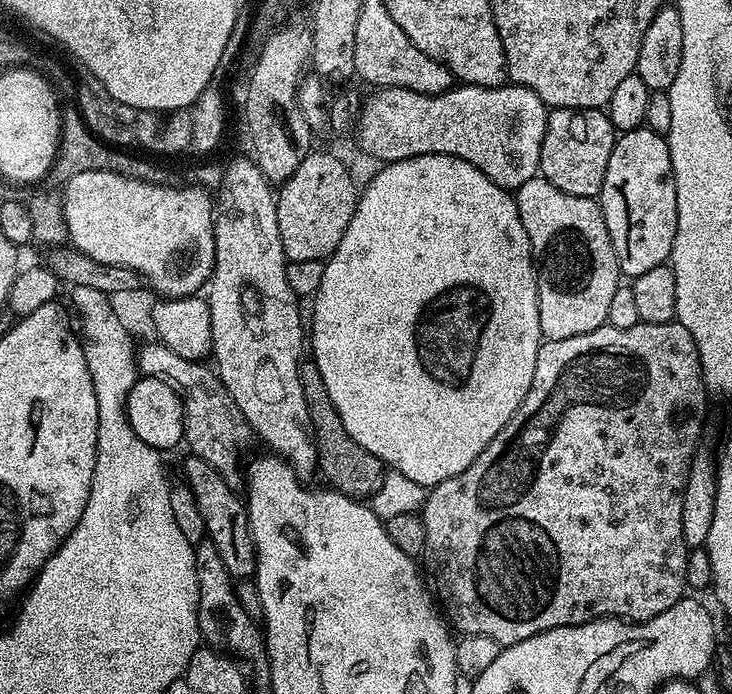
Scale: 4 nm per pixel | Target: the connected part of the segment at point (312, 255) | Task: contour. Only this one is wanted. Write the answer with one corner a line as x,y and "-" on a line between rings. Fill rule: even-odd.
313,150
290,174
290,178
279,185
276,197
278,214
278,234
282,238
284,258
289,262
327,261
334,254
358,199
358,184
352,181
348,168
336,156
328,152

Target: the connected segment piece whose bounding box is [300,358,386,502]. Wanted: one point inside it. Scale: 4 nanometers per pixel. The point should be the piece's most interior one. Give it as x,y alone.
350,469

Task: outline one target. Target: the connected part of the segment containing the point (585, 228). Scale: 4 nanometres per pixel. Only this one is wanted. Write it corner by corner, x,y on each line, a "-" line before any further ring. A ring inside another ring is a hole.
531,176
522,186
515,189
518,214
526,234
530,238
532,259
536,265
536,297
540,334
544,340
574,338
578,334
590,334
605,327
610,314
610,302
614,290
622,282
622,273
614,246
610,242
610,230
606,230
606,218
600,209
599,199
590,196
575,196
558,190
545,176

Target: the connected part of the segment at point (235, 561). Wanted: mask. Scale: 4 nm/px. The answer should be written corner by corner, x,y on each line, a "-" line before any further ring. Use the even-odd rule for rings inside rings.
189,455
184,464
183,483
194,494
198,502
198,510
202,510
202,522
207,539
218,550
222,558
222,566
233,578
248,578
256,571
256,551
252,540
252,531
248,525
248,509
245,501
235,496
233,485
226,483
224,475
210,462
201,460
199,456

